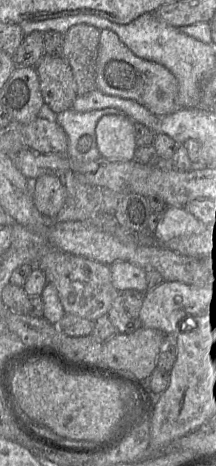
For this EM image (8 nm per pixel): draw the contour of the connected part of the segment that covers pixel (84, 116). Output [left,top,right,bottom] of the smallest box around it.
[56,108,124,163]

